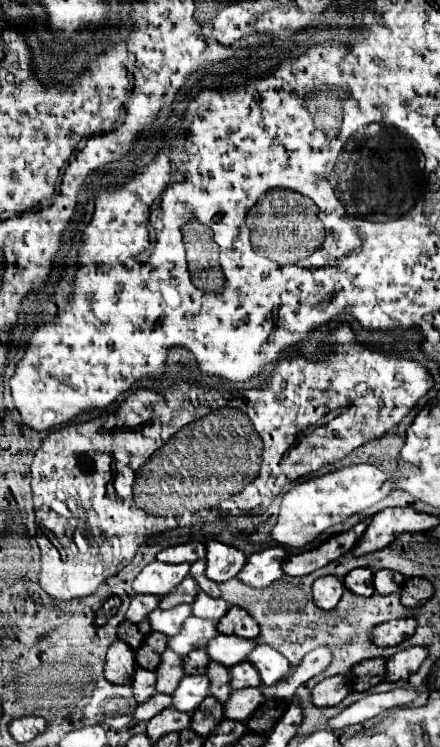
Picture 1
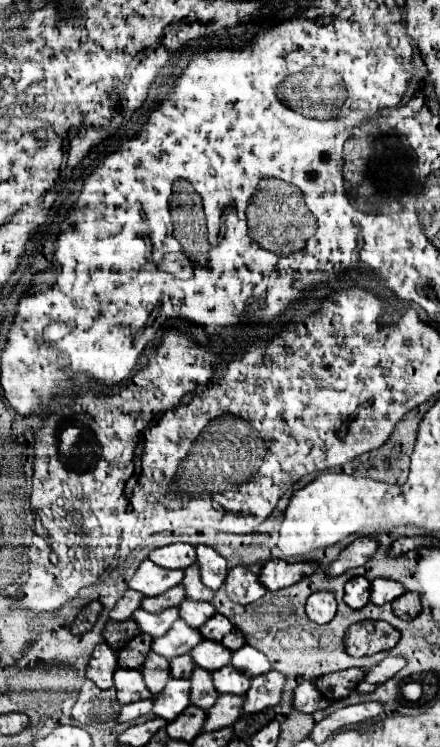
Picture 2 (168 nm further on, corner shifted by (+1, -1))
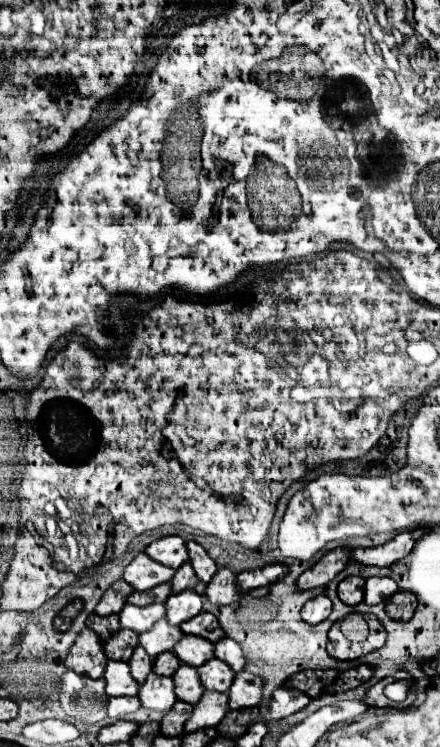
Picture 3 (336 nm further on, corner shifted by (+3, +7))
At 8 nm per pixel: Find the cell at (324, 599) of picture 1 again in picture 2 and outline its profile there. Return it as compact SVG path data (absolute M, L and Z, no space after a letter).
M314 592L306 602L306 614L316 624L326 624L336 614L336 598L332 592Z

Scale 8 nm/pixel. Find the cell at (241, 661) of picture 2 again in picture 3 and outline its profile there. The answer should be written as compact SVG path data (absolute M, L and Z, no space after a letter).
M220 638L214 644L214 656L220 658L222 662L226 662L234 672L244 670L244 656L242 650L238 648L238 644L232 638Z

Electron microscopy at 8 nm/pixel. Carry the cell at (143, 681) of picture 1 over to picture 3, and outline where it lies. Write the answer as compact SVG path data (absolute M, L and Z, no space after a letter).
M108 660L104 680L106 680L108 696L136 696L138 694L138 682L130 676L130 668L126 662Z

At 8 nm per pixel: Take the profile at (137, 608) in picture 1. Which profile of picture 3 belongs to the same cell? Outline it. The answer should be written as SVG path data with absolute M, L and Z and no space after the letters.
M116 580L102 596L102 600L96 604L94 612L98 616L110 616L110 614L118 614L122 610L122 606L126 604L126 598L134 592L134 588L130 588L130 584L126 584L124 580Z

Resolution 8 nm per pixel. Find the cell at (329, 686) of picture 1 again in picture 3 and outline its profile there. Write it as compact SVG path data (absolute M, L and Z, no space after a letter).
M278 688L272 694L272 700L268 704L268 712L264 716L264 722L270 720L282 720L288 718L290 714L302 710L306 704L310 702L310 698L298 690L286 690L286 688Z

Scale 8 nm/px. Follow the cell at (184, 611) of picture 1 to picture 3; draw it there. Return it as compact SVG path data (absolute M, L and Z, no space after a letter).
M126 604L118 616L120 616L122 628L130 628L140 634L140 632L150 630L156 620L164 618L164 614L166 614L164 604L150 604L150 606L142 606L142 608Z

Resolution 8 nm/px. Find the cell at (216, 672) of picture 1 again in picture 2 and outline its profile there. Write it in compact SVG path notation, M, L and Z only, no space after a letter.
M196 668L190 682L192 682L192 704L196 704L204 710L212 708L220 696L214 688L212 672L208 672L204 668Z

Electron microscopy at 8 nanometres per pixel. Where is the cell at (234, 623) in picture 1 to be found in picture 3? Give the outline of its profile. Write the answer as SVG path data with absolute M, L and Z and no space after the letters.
M200 612L192 620L186 620L184 624L180 624L180 630L186 634L192 634L192 636L200 636L208 642L216 642L224 636L218 620L208 612Z

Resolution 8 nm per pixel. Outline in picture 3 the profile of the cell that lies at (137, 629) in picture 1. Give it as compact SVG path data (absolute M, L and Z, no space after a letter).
M90 614L88 620L86 620L86 626L92 630L92 632L98 632L100 640L104 642L106 638L110 638L114 632L120 630L120 622L118 622L118 616L108 616L108 618L100 618L98 614Z

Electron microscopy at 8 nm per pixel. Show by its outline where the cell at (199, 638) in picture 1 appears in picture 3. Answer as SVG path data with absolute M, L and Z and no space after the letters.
M164 618L158 620L148 632L142 632L138 636L138 644L154 658L162 652L168 652L174 648L174 644L182 638L182 630L178 626L170 626Z

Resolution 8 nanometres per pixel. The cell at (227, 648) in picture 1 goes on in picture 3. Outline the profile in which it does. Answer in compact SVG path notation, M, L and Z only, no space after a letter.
M184 636L176 646L174 646L174 654L180 662L190 664L194 668L202 666L206 660L210 660L214 656L214 646L208 640L196 638L196 636Z

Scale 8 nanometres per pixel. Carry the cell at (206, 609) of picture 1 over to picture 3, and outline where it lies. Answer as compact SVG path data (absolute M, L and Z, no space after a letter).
M182 590L180 594L172 594L166 600L166 620L172 626L180 626L182 622L194 618L202 612L202 596L192 590Z

